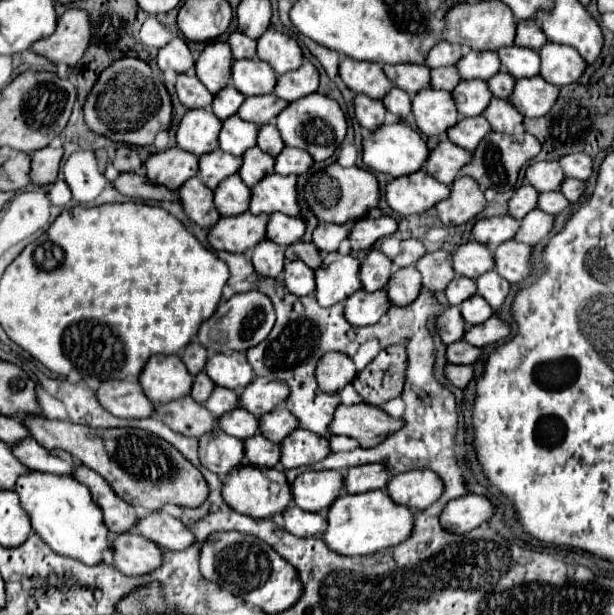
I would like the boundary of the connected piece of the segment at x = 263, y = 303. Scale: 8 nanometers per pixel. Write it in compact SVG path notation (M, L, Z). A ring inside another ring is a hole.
M245 292L221 302L217 312L207 322L203 322L197 338L209 352L247 352L269 336L273 324L275 310L271 300L261 292Z

